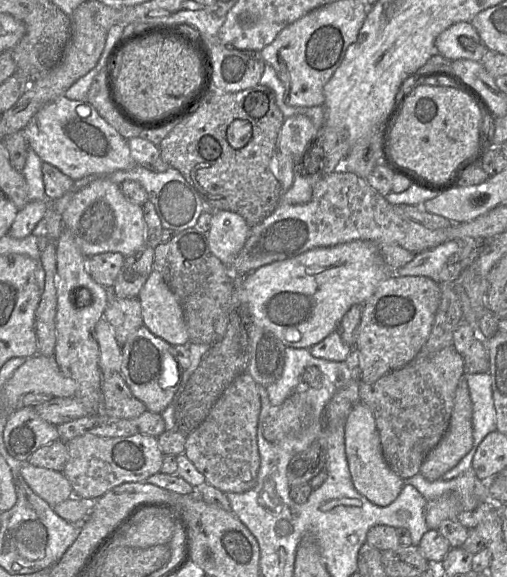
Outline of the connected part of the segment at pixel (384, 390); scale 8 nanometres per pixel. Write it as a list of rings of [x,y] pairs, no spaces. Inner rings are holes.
[[[450,346],[428,358],[417,355],[412,362],[374,383],[360,382],[360,399],[374,416],[383,456],[403,480],[420,472],[428,453],[445,435],[456,390],[464,373],[463,357]]]

